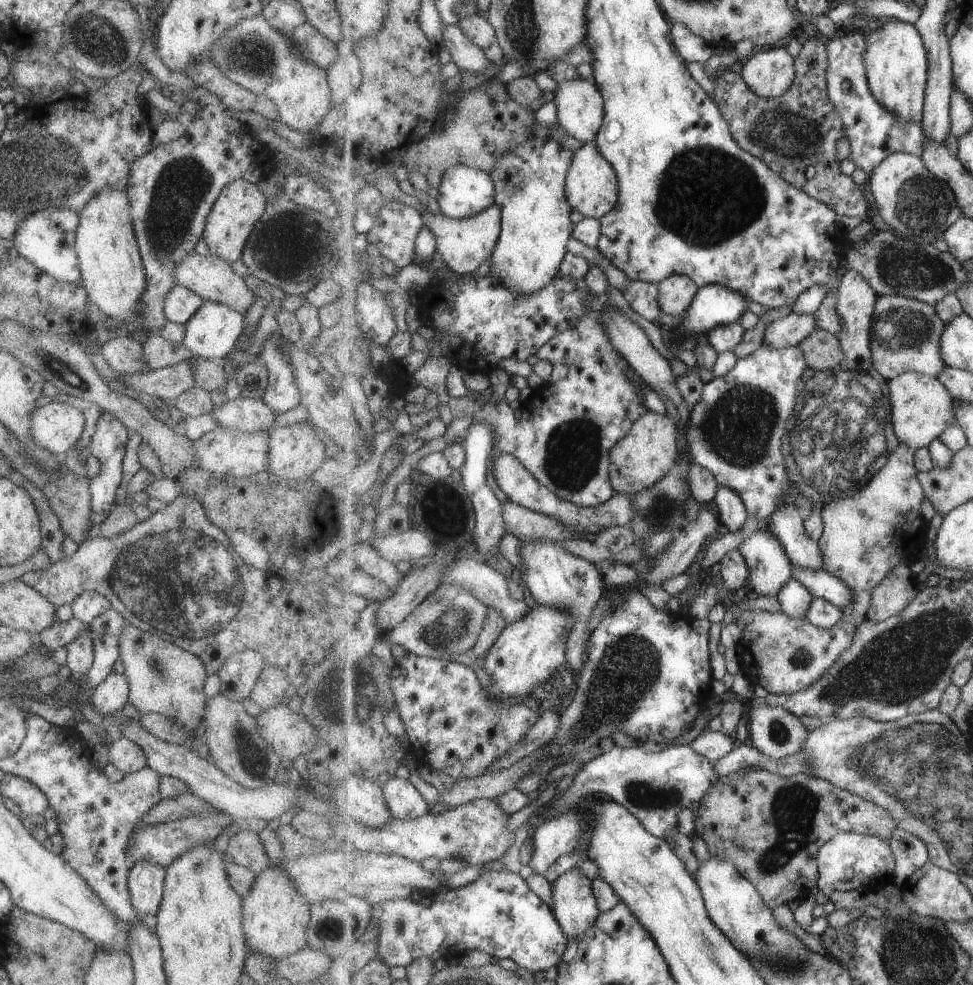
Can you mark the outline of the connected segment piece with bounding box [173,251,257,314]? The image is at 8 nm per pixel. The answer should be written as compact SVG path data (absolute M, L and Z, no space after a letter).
M195 251L187 254L177 268L173 270L173 280L179 286L187 288L193 294L197 294L204 301L215 302L215 304L225 304L227 308L243 314L249 310L252 302L255 302L255 294L247 288L243 279L233 272L230 263L214 254L208 253L205 256L199 256Z

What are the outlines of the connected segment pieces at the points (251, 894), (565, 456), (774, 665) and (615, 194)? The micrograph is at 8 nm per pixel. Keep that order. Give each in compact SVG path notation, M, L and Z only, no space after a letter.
M271 861L270 866L256 874L251 890L241 899L242 929L245 936L247 949L255 950L259 954L265 954L269 958L280 959L293 954L307 946L307 922L309 922L309 902L295 890L293 882L277 868L278 861Z
M591 264L587 276L587 286L591 292L591 304L587 306L587 314L573 326L575 330L565 330L559 336L552 338L541 350L537 357L545 360L553 358L553 364L567 366L567 376L555 382L544 383L532 392L531 396L522 404L518 404L521 410L519 419L515 416L515 404L502 399L499 402L485 404L481 410L474 413L475 422L483 422L493 430L495 446L500 452L515 455L523 462L523 466L534 474L539 482L557 494L562 499L574 502L582 507L596 507L610 501L616 494L611 482L611 450L631 432L635 421L643 414L649 412L647 402L643 400L643 394L635 388L635 382L627 376L631 372L625 356L615 350L611 338L607 336L607 330L601 322L603 310L611 308L607 298L607 276L598 266Z
M743 610L737 613L734 623L741 631L743 630L742 634L750 634L752 638L751 642L747 642L751 644L749 648L752 659L746 666L749 667L747 674L753 674L751 683L762 686L769 693L777 694L793 694L807 690L815 680L819 680L835 664L839 654L843 654L847 648L850 648L855 630L858 628L855 622L849 622L845 620L845 617L831 628L821 628L804 618L791 618L783 610L776 613Z
M585 143L575 151L575 160L567 172L566 190L571 206L583 217L600 219L615 208L619 198L618 174L597 144Z

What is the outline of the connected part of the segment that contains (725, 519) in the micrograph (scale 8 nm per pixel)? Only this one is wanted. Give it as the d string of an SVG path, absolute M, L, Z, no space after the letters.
M720 486L713 502L718 506L721 523L731 532L739 530L745 524L748 508L735 490Z

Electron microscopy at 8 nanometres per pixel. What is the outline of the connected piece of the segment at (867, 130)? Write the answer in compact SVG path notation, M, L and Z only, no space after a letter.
M854 28L848 33L841 33L828 39L825 46L829 52L827 88L829 88L831 102L837 108L836 114L843 118L845 124L845 137L850 143L851 150L848 159L855 167L871 174L885 158L898 152L923 158L926 136L922 123L903 120L895 112L887 110L881 102L877 102L872 93L865 66L865 53L869 48L867 34L860 28Z

